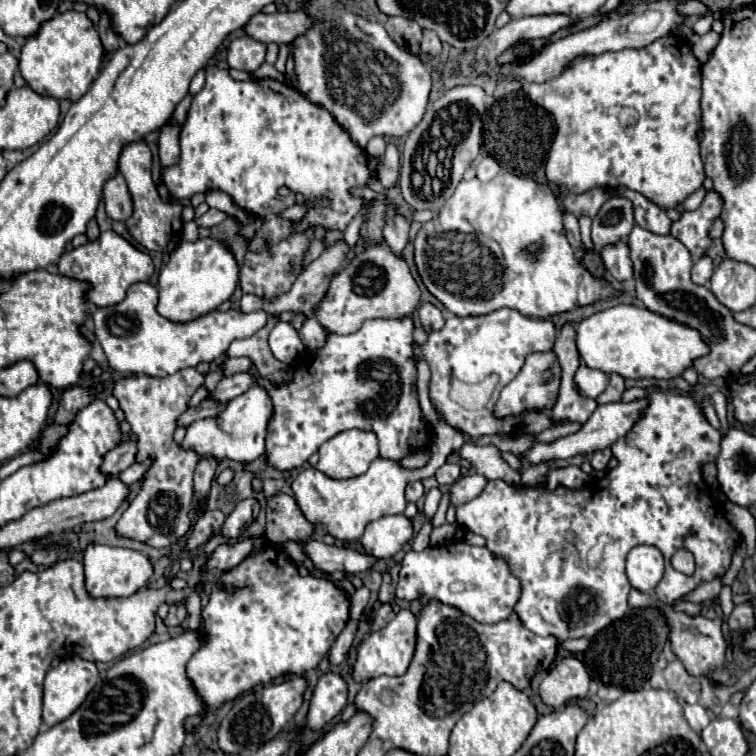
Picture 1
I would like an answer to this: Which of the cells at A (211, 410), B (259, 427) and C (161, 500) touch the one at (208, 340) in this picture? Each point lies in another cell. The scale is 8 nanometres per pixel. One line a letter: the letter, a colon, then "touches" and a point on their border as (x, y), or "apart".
A: apart
B: apart
C: touches (159, 377)

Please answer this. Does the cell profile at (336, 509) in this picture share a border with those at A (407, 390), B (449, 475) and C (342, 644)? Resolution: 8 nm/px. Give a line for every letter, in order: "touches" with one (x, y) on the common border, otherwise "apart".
A: touches (389, 458)
B: touches (437, 469)
C: apart

